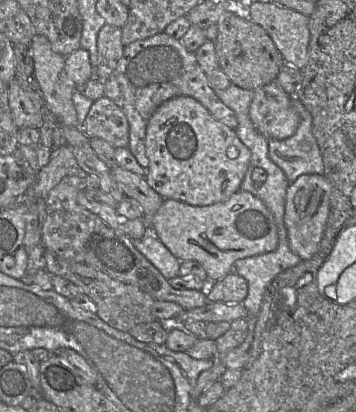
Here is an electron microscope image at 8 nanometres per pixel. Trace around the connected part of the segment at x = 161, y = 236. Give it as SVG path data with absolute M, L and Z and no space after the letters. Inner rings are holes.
M245 190L208 206L192 206L183 201L164 199L149 224L151 233L177 259L199 262L209 282L221 280L234 272L237 260L272 252L279 244L278 227L271 211L258 197Z

